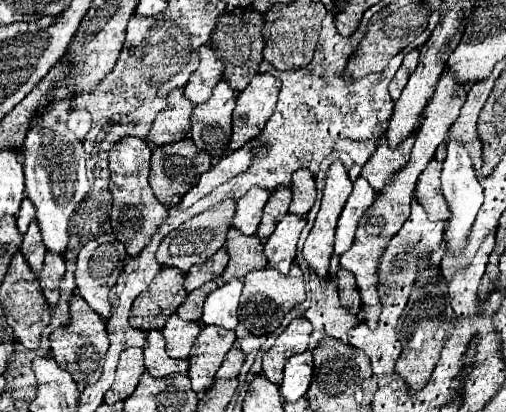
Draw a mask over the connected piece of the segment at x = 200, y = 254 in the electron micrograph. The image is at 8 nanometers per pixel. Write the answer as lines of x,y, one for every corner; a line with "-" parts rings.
223,200
221,204
197,214
195,218
187,220
185,224
181,224
179,228
171,230
163,240
161,246
155,254
157,262
163,266
173,266
177,270
187,272
191,266
205,262
207,258
211,258
227,240
227,230
233,222
233,214
235,214
235,200

